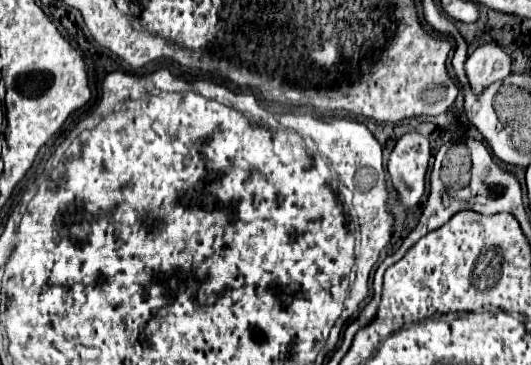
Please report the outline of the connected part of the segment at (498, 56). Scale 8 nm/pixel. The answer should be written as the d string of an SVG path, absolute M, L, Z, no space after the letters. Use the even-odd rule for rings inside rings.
M483 43L465 61L469 83L477 93L487 85L505 79L511 73L511 67L511 55L501 43Z

